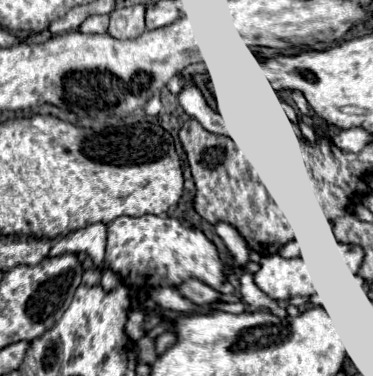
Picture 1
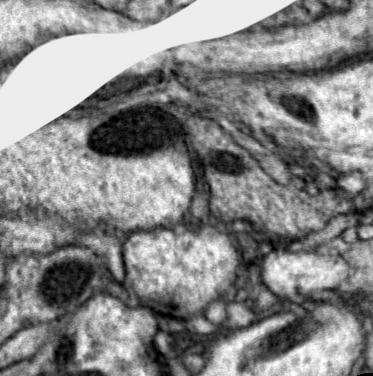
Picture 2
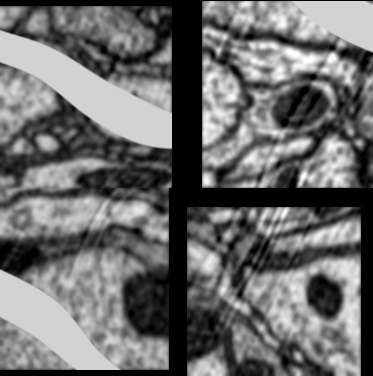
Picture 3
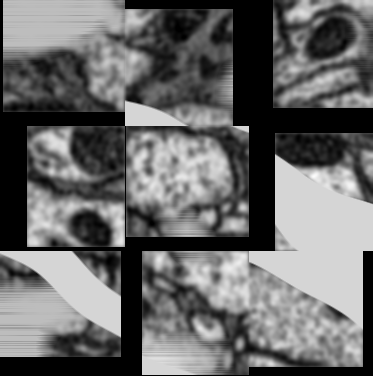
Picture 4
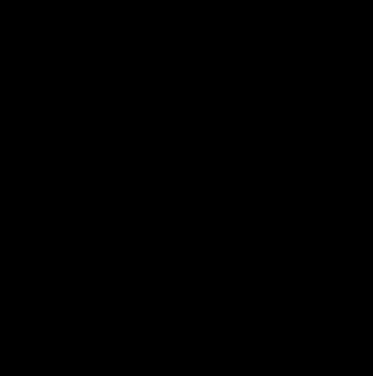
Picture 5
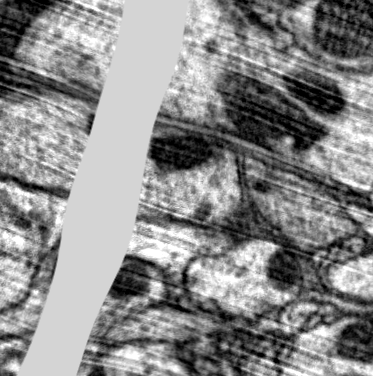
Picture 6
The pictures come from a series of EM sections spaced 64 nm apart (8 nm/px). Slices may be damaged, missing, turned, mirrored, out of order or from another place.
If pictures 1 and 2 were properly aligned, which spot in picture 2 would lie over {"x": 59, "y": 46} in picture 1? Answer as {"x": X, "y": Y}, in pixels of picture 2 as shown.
{"x": 46, "y": 0}

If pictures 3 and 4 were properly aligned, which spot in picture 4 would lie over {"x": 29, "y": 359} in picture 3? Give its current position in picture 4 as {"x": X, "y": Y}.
{"x": 258, "y": 321}

